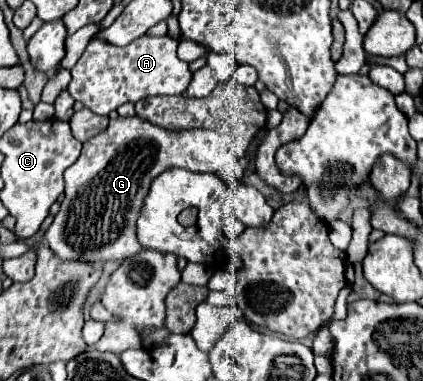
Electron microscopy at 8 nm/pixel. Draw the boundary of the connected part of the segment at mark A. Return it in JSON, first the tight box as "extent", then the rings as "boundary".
{"extent":[68,35,192,115],"boundary":[[[142,35],[138,41],[132,41],[126,47],[118,47],[106,43],[104,39],[92,37],[86,51],[72,67],[68,93],[98,115],[108,115],[128,101],[136,103],[150,95],[180,95],[188,87],[192,73],[188,69],[188,63],[178,59],[176,45],[178,41],[170,39],[168,35]]]}

